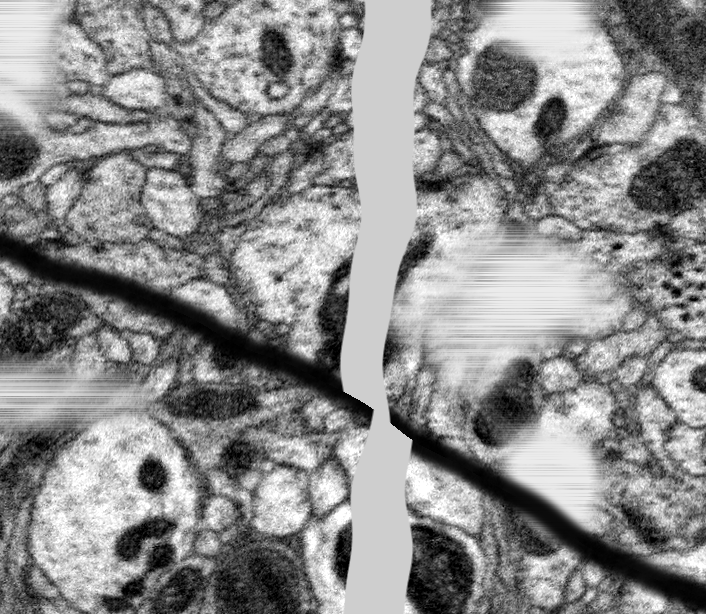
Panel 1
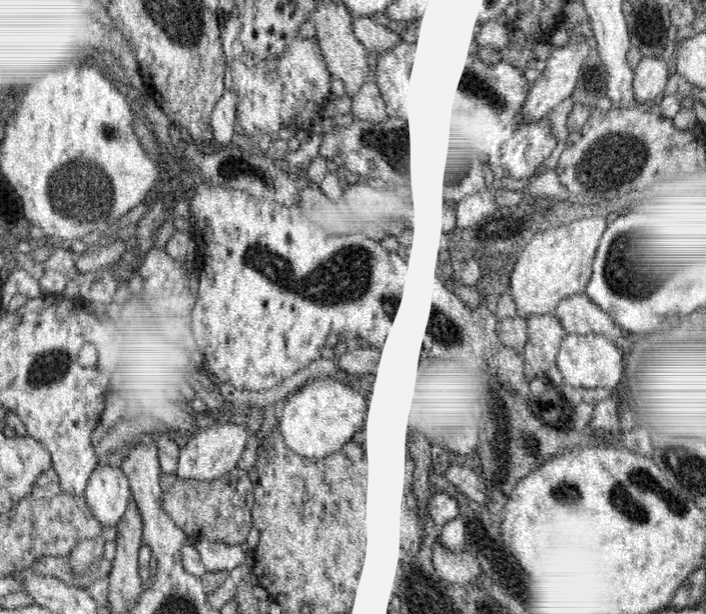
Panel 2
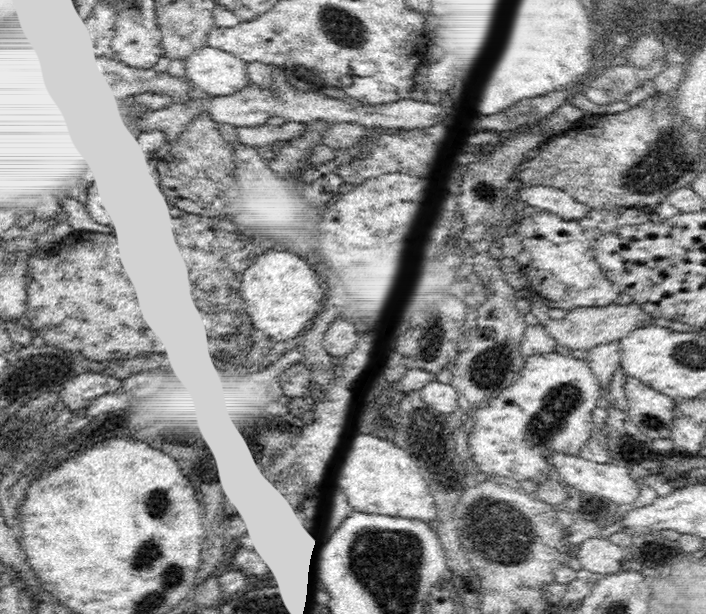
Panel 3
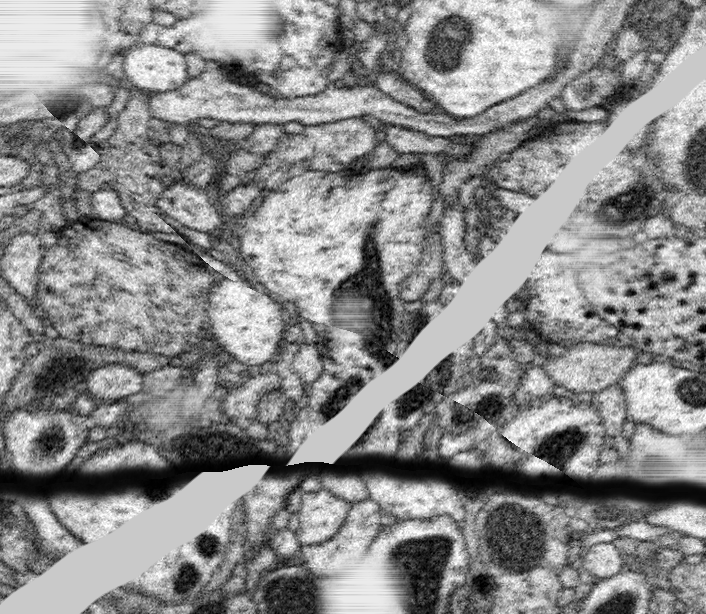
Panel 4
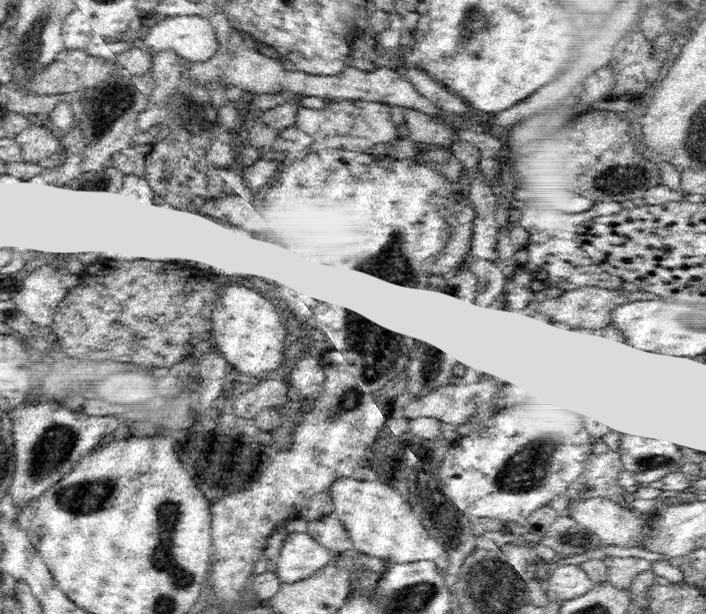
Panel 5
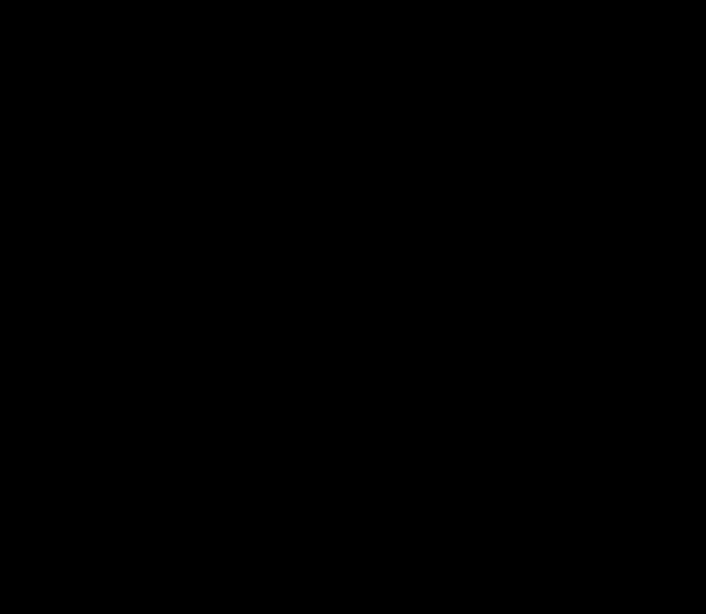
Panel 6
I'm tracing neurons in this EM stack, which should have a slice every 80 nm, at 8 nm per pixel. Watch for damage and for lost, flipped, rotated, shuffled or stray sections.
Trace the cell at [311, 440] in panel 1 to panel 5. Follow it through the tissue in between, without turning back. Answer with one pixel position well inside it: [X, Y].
[332, 534]

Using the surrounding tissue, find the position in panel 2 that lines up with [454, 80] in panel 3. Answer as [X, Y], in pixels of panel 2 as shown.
[97, 273]

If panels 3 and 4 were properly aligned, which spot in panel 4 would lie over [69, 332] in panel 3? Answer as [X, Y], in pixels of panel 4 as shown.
[82, 322]

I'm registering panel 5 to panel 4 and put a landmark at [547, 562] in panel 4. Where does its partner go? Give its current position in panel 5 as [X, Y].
[532, 607]

